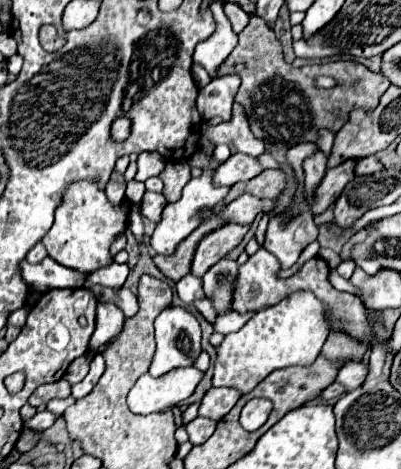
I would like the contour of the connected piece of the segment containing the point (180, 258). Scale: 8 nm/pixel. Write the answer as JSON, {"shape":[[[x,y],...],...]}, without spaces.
{"shape":[[[212,217],[210,221],[204,221],[194,233],[190,233],[176,249],[174,255],[164,257],[164,255],[156,255],[154,263],[156,267],[172,281],[180,281],[184,275],[190,273],[190,265],[192,265],[192,255],[196,251],[196,243],[200,243],[200,239],[216,229],[220,229],[222,225],[226,225],[228,221],[224,221],[222,217]]]}

